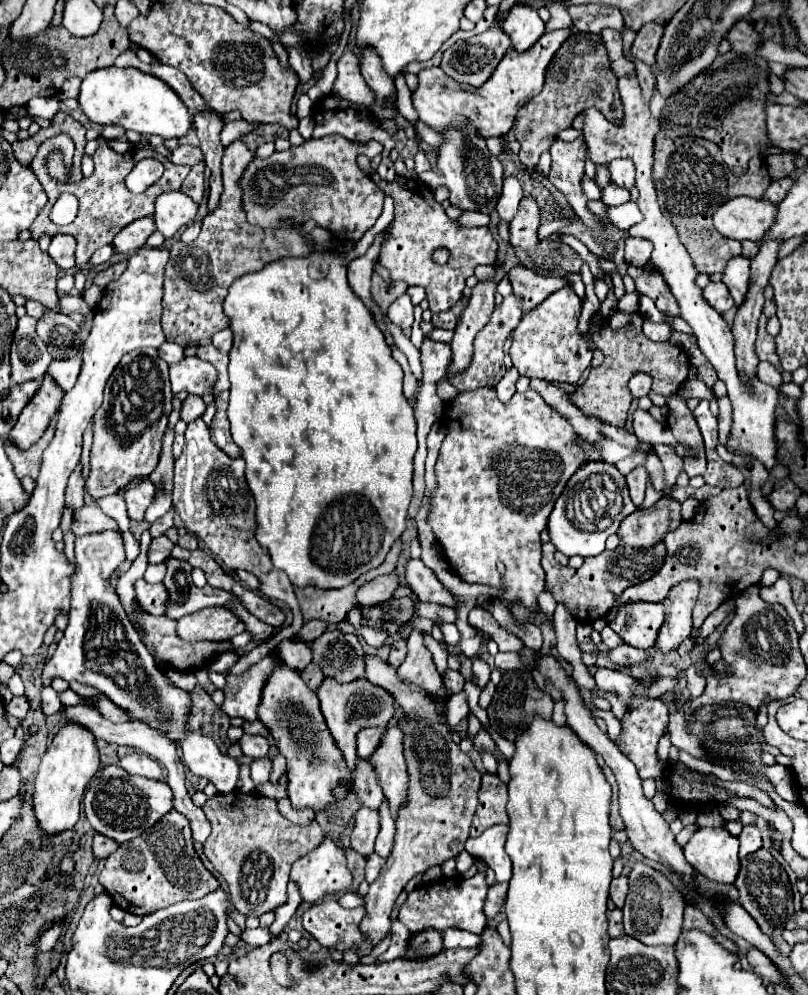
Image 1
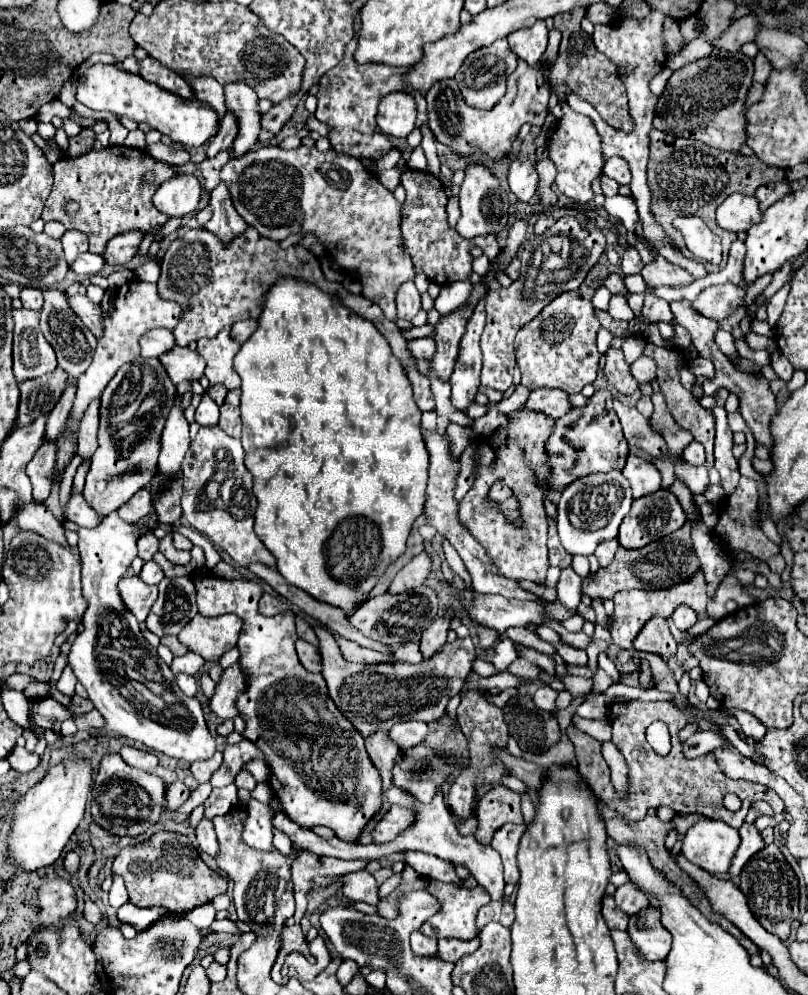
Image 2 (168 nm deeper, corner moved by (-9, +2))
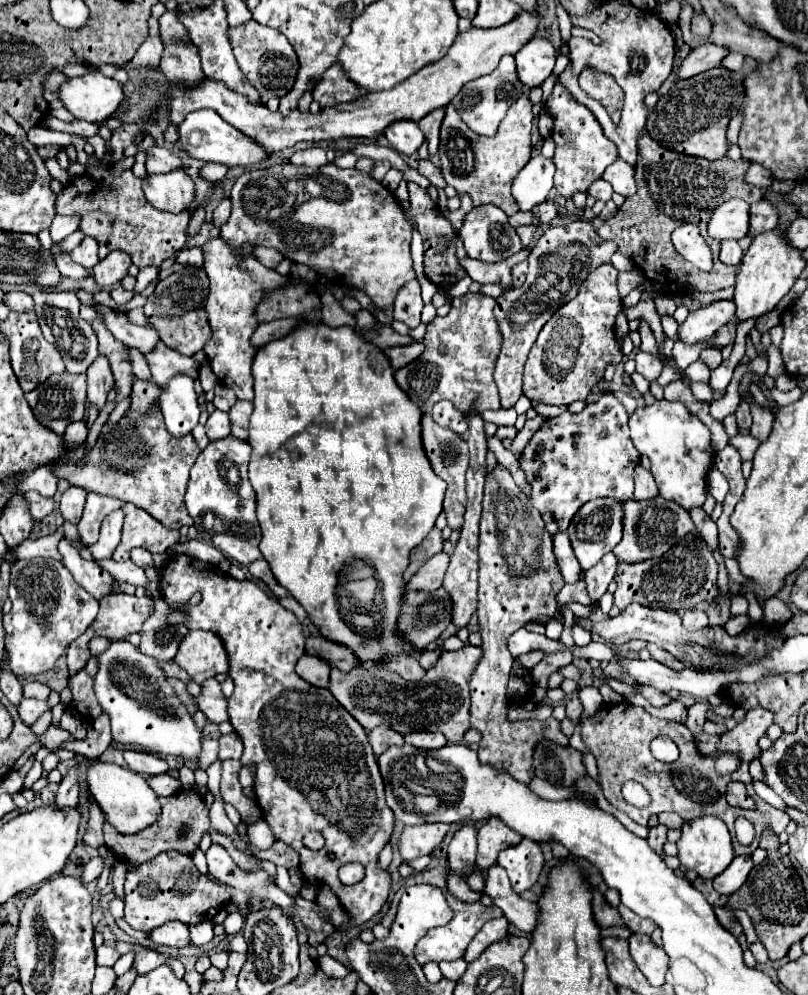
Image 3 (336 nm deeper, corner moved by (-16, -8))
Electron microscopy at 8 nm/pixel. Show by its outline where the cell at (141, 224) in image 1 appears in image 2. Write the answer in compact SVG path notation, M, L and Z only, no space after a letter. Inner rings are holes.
M125 232L125 234L111 238L105 252L103 252L105 262L111 264L111 266L127 264L135 256L141 240L143 240L143 236L139 232Z

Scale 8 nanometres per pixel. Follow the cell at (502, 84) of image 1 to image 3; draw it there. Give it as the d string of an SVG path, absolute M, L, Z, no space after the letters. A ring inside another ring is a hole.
M526 88L526 92L508 108L508 114L504 116L498 132L494 136L482 136L472 132L462 122L458 110L452 104L446 106L446 116L442 120L442 130L440 130L442 176L450 186L458 190L458 194L468 192L474 200L474 206L496 204L508 216L518 212L516 200L510 194L510 184L522 170L522 166L526 166L532 154L532 144L530 144L530 130L534 120L532 108L534 104L530 102L530 88Z

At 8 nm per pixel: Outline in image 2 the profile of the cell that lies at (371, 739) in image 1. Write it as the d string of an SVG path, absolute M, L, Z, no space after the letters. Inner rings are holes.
M399 722L389 730L391 740L399 744L399 748L411 748L425 740L429 726L425 722Z

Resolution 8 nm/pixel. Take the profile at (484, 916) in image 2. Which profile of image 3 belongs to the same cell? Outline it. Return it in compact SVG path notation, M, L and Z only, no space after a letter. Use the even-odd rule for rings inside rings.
M502 916L502 918L496 918L496 920L490 920L484 924L484 928L476 934L476 938L470 942L468 946L468 954L464 956L464 960L472 962L476 960L492 942L504 938L508 934L508 920Z

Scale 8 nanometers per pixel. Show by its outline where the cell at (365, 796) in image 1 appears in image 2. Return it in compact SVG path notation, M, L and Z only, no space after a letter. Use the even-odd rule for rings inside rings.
M373 732L373 736L367 738L365 748L371 756L371 762L383 776L383 790L387 790L391 786L391 770L395 764L395 756L399 752L397 744L393 744L393 740L389 740L387 732Z

